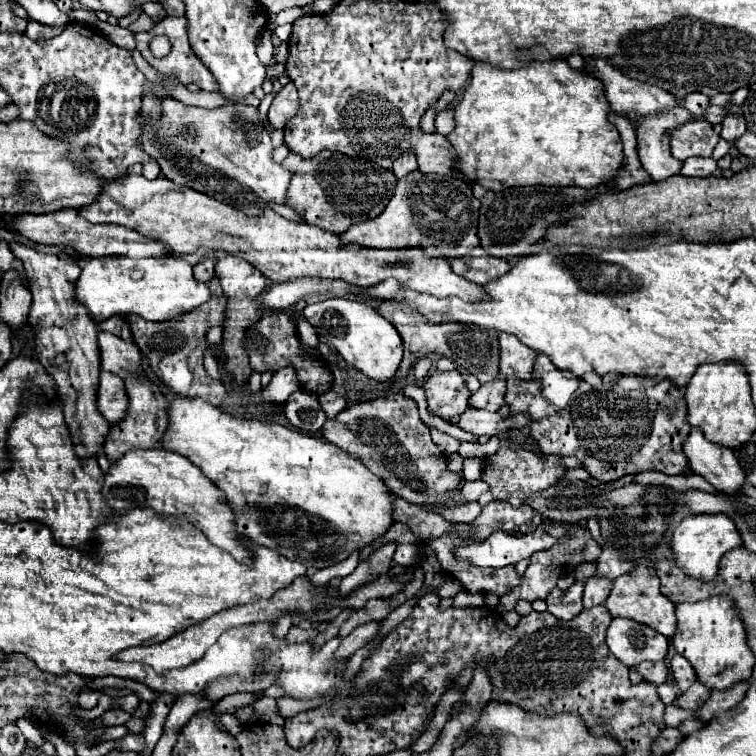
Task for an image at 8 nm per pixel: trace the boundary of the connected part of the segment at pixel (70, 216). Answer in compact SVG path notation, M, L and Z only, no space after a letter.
M57 210L57 212L49 212L49 214L25 214L17 222L13 222L13 230L21 230L21 234L25 238L29 238L31 242L73 246L73 250L77 250L85 256L123 254L123 256L131 256L131 258L143 258L143 256L167 256L169 254L169 250L153 238L145 238L123 226L93 226L89 220L81 218L75 210Z

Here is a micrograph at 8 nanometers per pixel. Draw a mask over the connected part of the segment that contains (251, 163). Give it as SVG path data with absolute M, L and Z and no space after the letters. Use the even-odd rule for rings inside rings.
M167 98L163 102L163 122L153 122L145 126L145 120L141 118L143 124L143 136L141 136L141 144L143 150L157 162L161 162L161 172L165 178L171 178L173 182L191 186L193 190L203 190L203 194L209 194L211 198L217 198L225 204L231 204L233 208L241 210L243 214L261 214L265 210L265 206L269 202L275 204L285 204L285 196L287 196L287 188L289 182L293 178L293 174L289 170L285 170L285 166L281 162L273 160L273 146L271 146L271 138L269 138L269 130L263 122L259 122L257 118L257 108L255 106L219 106L213 110L205 110L205 108L193 108L193 106L185 106L179 100ZM193 124L197 130L197 138L195 140L187 140L183 128Z

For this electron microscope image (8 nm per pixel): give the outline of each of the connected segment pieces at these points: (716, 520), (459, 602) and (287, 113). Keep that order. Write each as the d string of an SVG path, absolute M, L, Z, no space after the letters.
M699 514L699 516L687 516L681 520L681 524L671 534L671 552L675 558L675 564L685 570L685 574L701 580L711 580L717 574L717 564L721 556L727 550L733 550L741 546L741 538L737 534L737 528L729 518L723 514Z
M463 590L453 598L453 608L481 608L481 606L485 606L481 594L469 594Z
M289 82L287 86L281 88L281 92L275 96L269 114L267 114L267 122L271 128L281 130L289 118L293 118L299 110L299 96L295 86Z

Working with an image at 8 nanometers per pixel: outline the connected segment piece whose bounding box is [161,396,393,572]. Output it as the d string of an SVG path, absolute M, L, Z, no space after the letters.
M175 396L167 400L167 414L169 428L161 438L161 446L187 456L225 494L235 514L237 532L253 538L257 544L277 550L285 558L305 564L309 572L341 562L353 550L373 542L393 524L391 492L383 486L383 480L369 472L359 458L337 450L337 446L321 438L301 434L277 422L227 414L203 402L203 398Z

